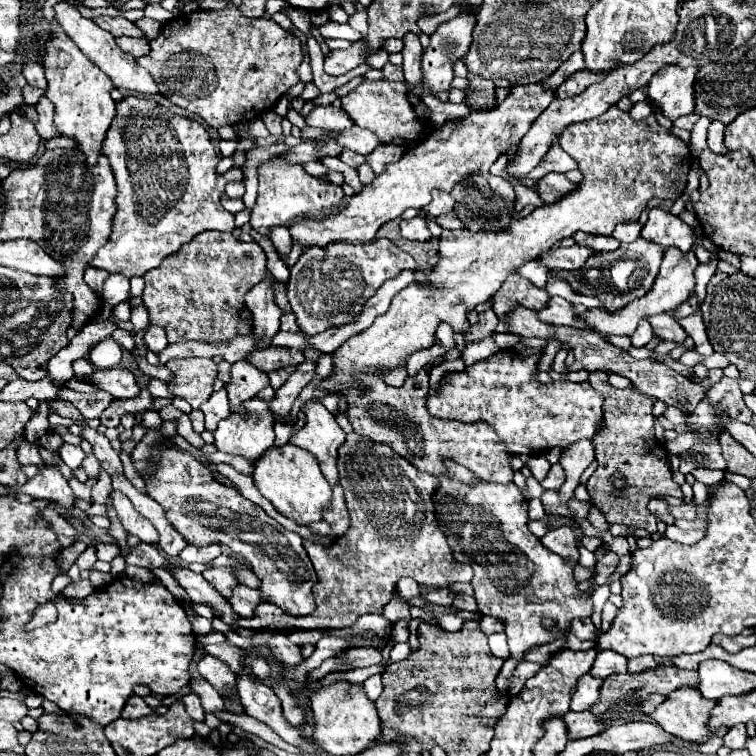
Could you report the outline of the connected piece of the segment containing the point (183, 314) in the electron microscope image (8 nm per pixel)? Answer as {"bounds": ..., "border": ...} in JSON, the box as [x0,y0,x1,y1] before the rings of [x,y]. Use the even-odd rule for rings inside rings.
{"bounds":[143,232,267,342],"border":[[[201,232],[193,242],[187,242],[177,250],[177,254],[169,254],[161,262],[159,268],[149,270],[145,276],[145,292],[143,304],[149,310],[151,324],[161,326],[167,332],[169,342],[179,340],[201,340],[201,342],[223,342],[233,340],[237,334],[251,334],[251,322],[241,318],[245,306],[245,294],[267,278],[267,256],[259,244],[239,242],[233,234],[221,232]]]}

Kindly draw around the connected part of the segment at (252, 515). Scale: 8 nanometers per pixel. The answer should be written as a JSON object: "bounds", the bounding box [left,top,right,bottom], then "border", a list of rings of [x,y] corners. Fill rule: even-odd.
{"bounds":[147,446,317,616],"border":[[[163,446],[153,470],[147,472],[147,494],[163,506],[169,524],[193,546],[225,544],[241,556],[259,578],[261,598],[277,604],[291,616],[307,616],[315,610],[311,586],[317,582],[313,564],[303,548],[303,538],[269,518],[263,508],[247,500],[239,490],[215,482],[209,468],[175,446]]]}

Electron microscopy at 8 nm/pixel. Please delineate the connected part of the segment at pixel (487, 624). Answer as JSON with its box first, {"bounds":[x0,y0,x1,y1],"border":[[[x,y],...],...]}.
{"bounds":[480,616,505,635],"border":[[[483,616],[480,622],[480,628],[485,634],[489,635],[504,632],[505,626],[497,618],[493,618],[491,616]]]}

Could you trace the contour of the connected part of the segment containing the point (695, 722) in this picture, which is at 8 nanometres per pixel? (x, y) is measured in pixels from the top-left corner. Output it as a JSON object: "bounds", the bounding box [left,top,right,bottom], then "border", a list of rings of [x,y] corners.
{"bounds":[649,685,717,744],"border":[[[687,685],[669,694],[667,700],[649,714],[649,718],[663,726],[663,730],[681,736],[687,742],[703,744],[709,740],[707,720],[715,704],[717,702],[705,700],[698,690]]]}

